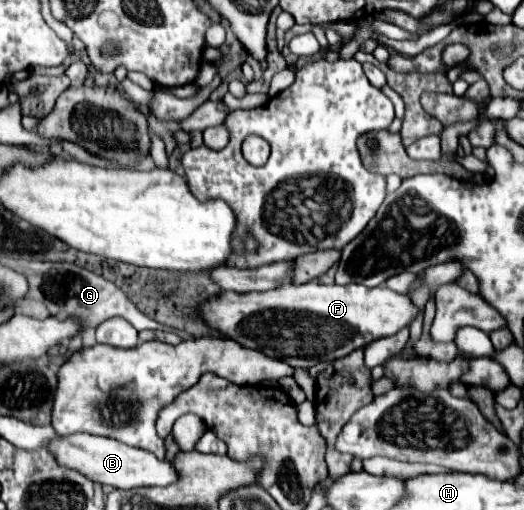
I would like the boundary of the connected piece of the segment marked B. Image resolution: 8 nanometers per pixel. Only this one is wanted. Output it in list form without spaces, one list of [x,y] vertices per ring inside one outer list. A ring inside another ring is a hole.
[[[75,433],[71,437],[57,437],[49,445],[49,449],[61,465],[77,469],[79,473],[91,477],[93,481],[97,481],[101,485],[113,485],[117,489],[161,487],[161,485],[173,485],[179,479],[179,473],[171,461],[157,459],[151,451],[143,451],[143,449],[119,443],[111,437]]]

